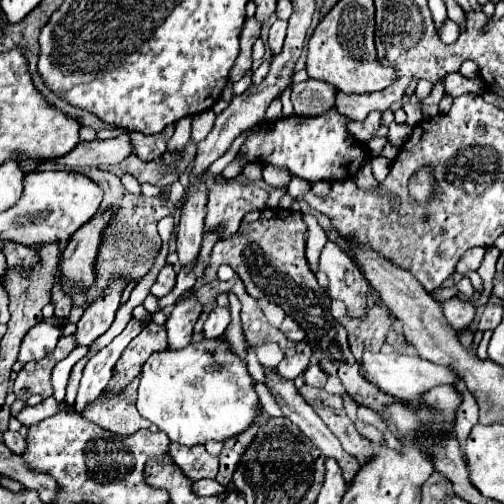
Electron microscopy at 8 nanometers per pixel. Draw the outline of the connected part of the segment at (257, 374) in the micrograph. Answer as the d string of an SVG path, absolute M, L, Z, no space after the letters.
M248 347L248 355L247 355L247 369L249 374L256 380L262 383L265 383L265 373L263 366L258 362L258 359L254 353L254 348Z

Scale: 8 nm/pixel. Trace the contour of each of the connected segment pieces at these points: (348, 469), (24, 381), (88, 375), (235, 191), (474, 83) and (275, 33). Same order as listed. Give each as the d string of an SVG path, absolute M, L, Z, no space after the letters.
M265 369L265 373L267 373L267 377L269 377L269 385L267 385L267 387L269 387L269 391L273 393L273 397L277 399L277 403L281 405L283 413L285 413L295 425L299 425L299 429L303 429L303 433L305 433L305 435L319 447L319 451L321 451L325 457L331 457L331 459L335 459L335 461L339 463L339 467L341 467L341 471L343 471L343 479L345 479L345 483L351 483L353 477L355 477L355 473L359 471L359 463L357 463L357 459L343 451L343 447L339 445L339 439L329 431L329 427L327 427L327 425L321 421L321 417L311 409L311 405L307 405L307 403L303 401L303 397L301 397L299 391L295 389L293 381L287 381L287 379L277 377L271 369Z
M61 337L57 347L43 357L41 361L29 361L17 375L13 385L13 392L17 399L26 402L33 393L39 393L41 397L51 397L53 387L51 387L51 371L53 367L65 359L73 349L75 349L75 337Z
M131 319L127 323L127 327L121 331L121 335L117 335L107 347L97 351L87 361L87 365L83 369L83 379L81 379L81 385L77 391L77 403L75 403L77 413L83 413L87 403L93 403L105 391L109 379L113 377L113 365L117 363L117 359L121 357L123 349L129 345L129 341L133 337L137 337L143 329L145 329L145 321Z
M215 181L209 189L205 227L221 227L223 239L237 233L247 211L265 207L269 193L257 181Z
M451 73L445 77L445 95L459 97L465 93L478 93L482 95L487 90L485 82L481 78L465 79L459 73Z
M277 19L271 29L269 29L269 49L273 55L281 53L283 49L283 41L285 41L285 31L287 31L287 21Z

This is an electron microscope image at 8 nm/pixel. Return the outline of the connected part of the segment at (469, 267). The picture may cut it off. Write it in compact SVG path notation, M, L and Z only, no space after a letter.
M475 247L475 249L469 249L467 253L463 253L463 257L459 259L459 265L457 265L457 273L477 271L483 261L485 251L484 247Z

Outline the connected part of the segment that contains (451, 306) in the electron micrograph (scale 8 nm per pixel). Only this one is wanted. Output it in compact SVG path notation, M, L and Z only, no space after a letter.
M453 297L453 299L445 301L441 307L443 307L443 313L445 313L447 323L455 331L463 331L463 329L469 329L471 327L473 317L475 317L475 307L471 303L461 301L459 297Z

